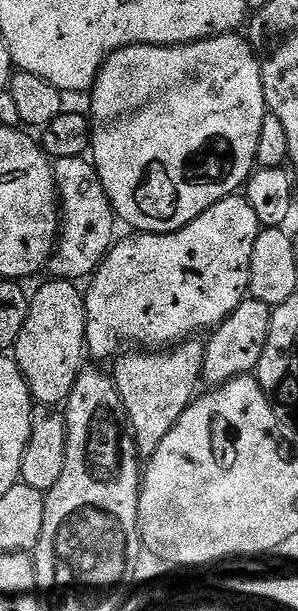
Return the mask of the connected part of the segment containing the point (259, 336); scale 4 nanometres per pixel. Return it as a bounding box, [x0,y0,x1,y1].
[201,297,273,388]

